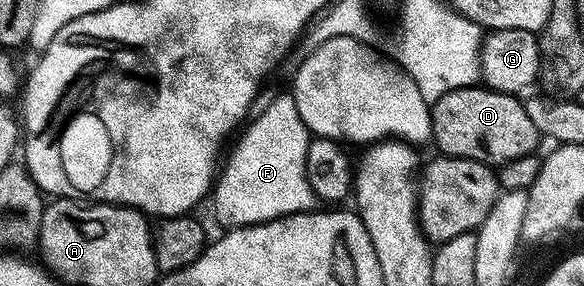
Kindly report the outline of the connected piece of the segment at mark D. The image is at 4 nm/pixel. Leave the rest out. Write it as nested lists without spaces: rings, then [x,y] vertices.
[[[486,85],[455,88],[445,93],[431,108],[431,139],[442,154],[485,163],[492,169],[532,154],[541,143],[537,125],[529,121],[522,98],[493,91]]]

